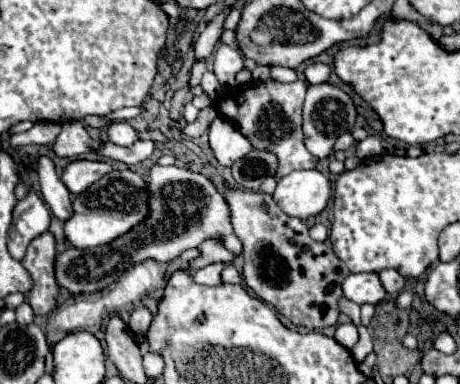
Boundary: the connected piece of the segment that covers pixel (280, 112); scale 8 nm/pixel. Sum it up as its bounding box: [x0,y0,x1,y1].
[220,81,318,177]

